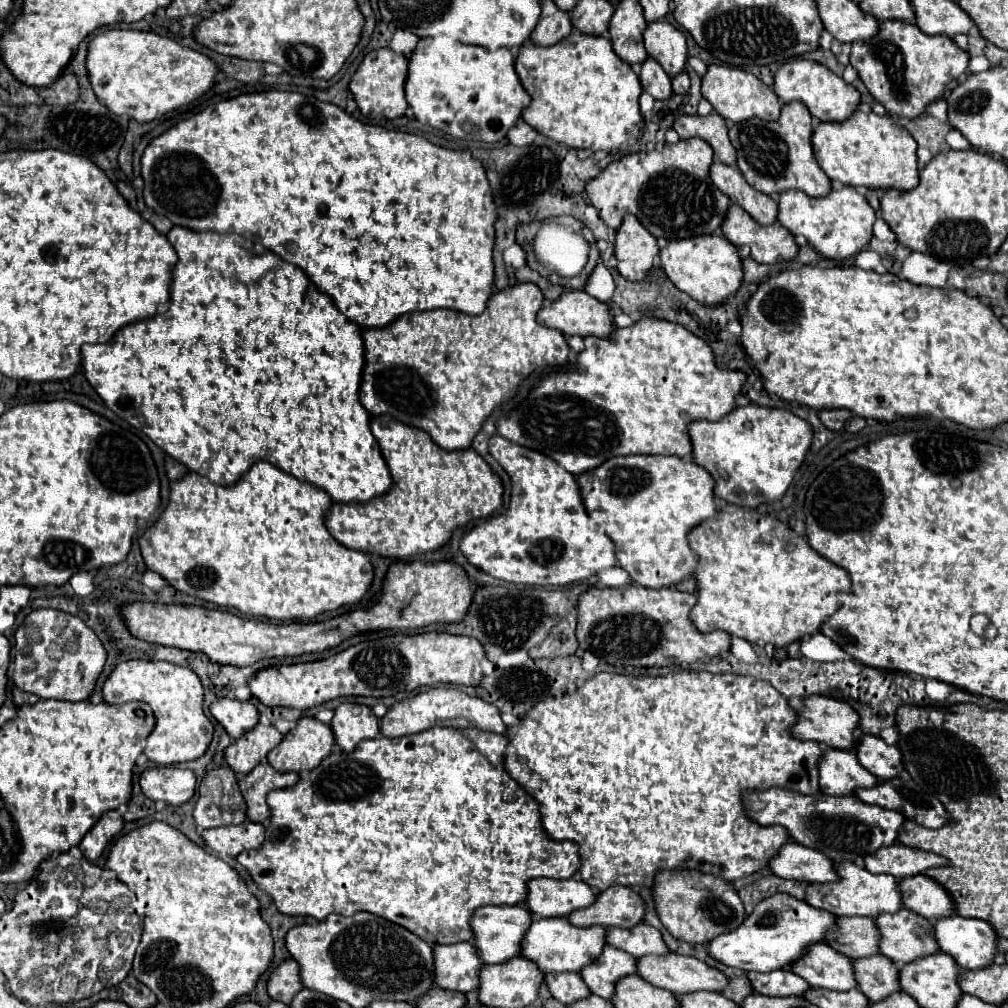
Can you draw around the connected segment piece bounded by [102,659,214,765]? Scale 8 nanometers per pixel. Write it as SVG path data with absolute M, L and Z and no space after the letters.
M126 661L120 663L104 683L104 701L106 703L128 703L144 701L152 707L156 715L156 727L148 737L144 755L156 765L174 765L184 761L200 759L214 733L212 721L204 715L204 687L200 677L182 665L168 661Z

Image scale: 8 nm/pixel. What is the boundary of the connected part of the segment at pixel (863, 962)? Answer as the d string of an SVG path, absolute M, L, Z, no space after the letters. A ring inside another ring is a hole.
M882 953L866 959L854 959L854 969L860 991L874 1003L902 991L902 987L898 987L900 967Z

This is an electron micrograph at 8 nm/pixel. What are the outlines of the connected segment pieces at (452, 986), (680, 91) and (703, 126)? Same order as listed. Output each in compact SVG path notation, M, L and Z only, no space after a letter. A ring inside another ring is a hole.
M472 943L434 947L434 981L442 989L460 993L476 991L480 967L484 967L484 963Z
M680 73L676 77L672 77L672 89L676 95L684 95L690 91L690 77L688 73Z
M712 113L708 117L682 115L674 123L674 131L680 135L680 139L690 139L690 137L704 139L706 143L710 143L710 147L714 149L714 157L720 163L736 167L736 153L728 139L728 127L718 113Z

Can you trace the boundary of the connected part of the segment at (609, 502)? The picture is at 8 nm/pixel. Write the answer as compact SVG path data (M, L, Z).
M612 457L602 463L602 467L580 475L578 485L582 489L582 499L588 515L616 543L620 567L632 575L634 583L648 589L664 589L694 577L694 571L698 567L698 555L694 555L694 549L688 543L688 535L698 523L716 517L720 511L714 495L714 479L710 479L704 467L698 467L690 457Z

